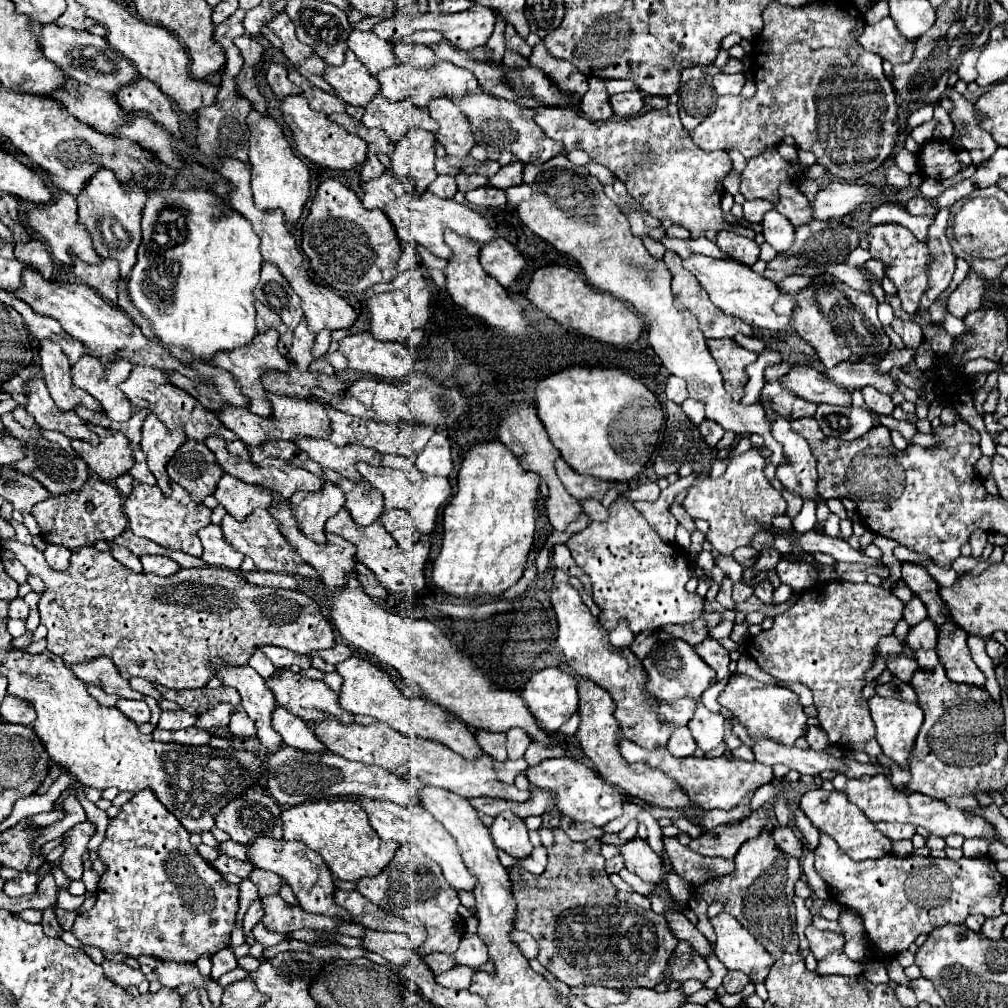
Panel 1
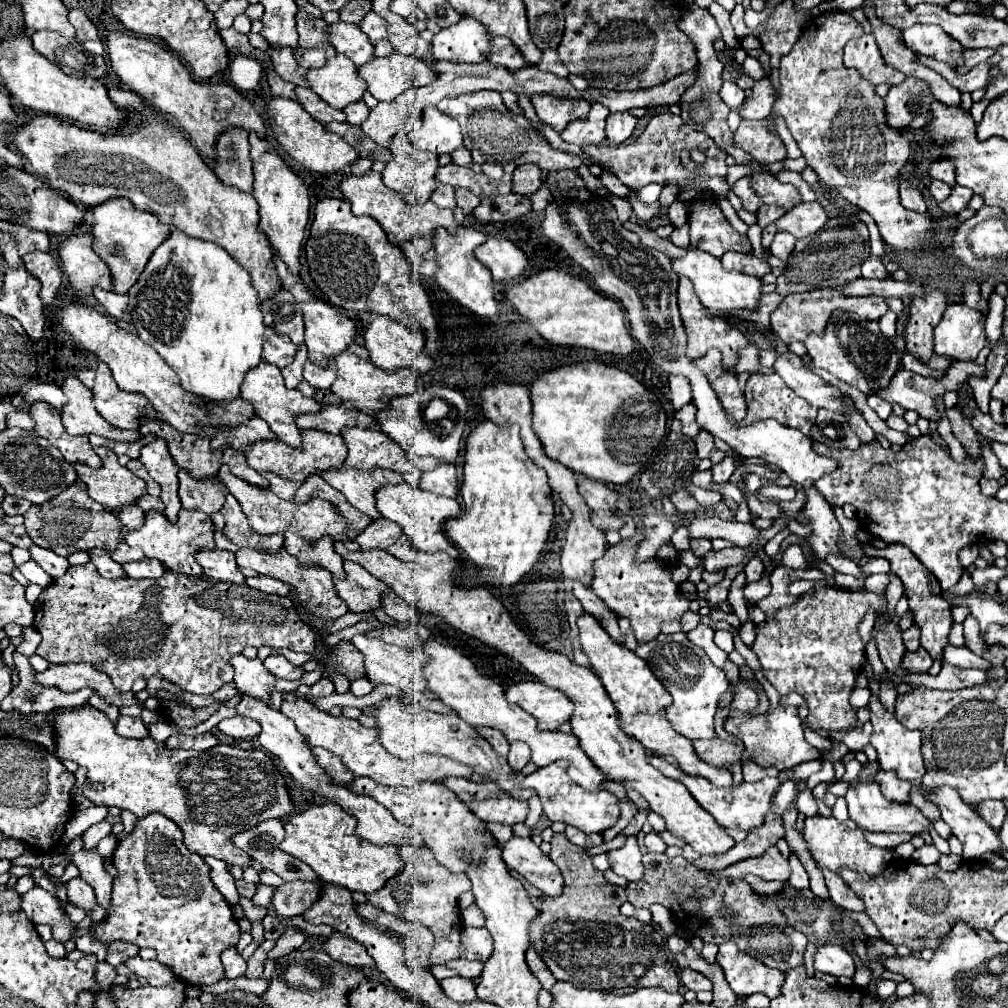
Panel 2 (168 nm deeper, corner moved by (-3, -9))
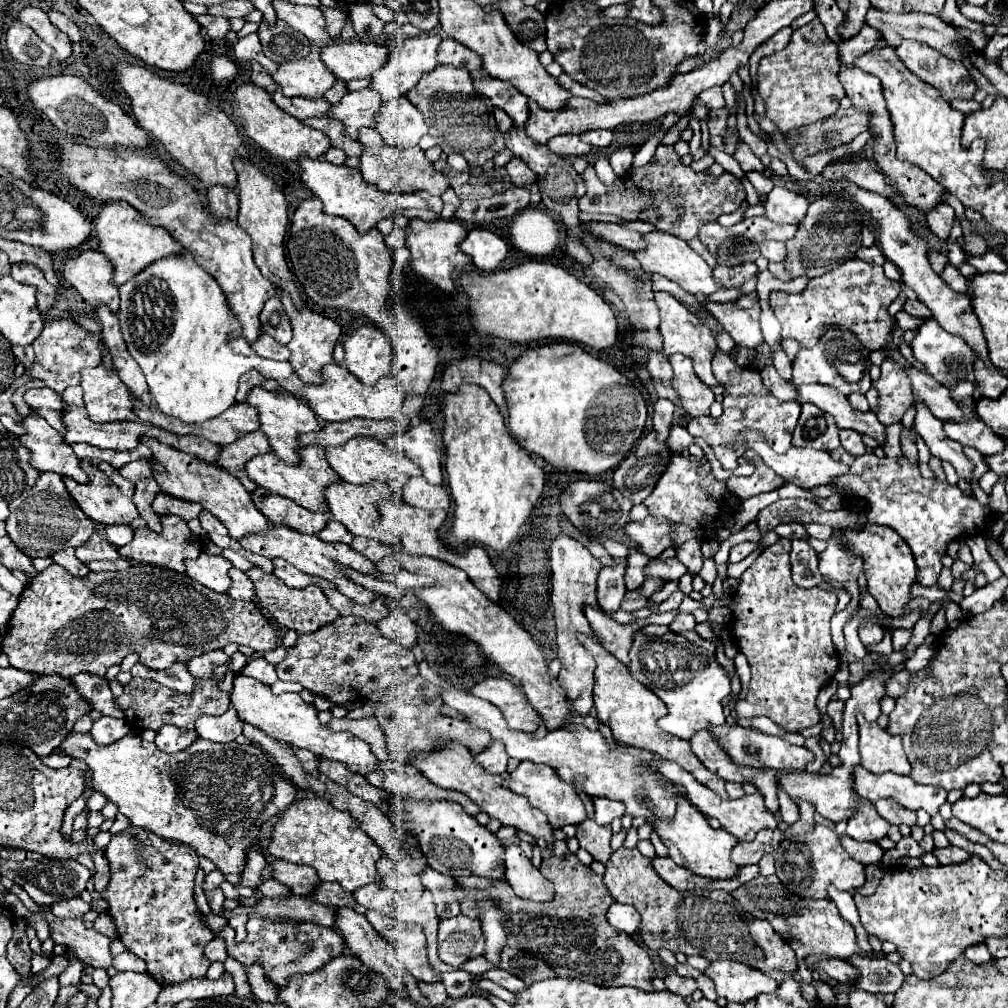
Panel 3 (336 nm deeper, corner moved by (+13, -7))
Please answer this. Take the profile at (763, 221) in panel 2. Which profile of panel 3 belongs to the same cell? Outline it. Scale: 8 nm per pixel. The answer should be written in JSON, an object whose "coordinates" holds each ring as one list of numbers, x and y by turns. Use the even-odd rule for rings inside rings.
{"coordinates":[[774,187,768,193,768,201,764,203,766,209,766,217,772,219,774,223,800,223,806,217,806,209,808,209,808,201,806,197,788,191,784,187]]}

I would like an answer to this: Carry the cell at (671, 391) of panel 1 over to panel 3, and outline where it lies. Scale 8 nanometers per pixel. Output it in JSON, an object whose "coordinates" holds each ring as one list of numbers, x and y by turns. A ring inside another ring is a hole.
{"coordinates":[[662,349,650,353,650,357,648,357,648,371,654,377,660,377,664,385,672,383,672,367,670,367,668,357,666,357,666,353]]}

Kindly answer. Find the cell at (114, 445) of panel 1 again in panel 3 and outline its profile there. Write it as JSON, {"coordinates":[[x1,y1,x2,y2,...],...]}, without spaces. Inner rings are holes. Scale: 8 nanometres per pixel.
{"coordinates":[[82,461,80,467,88,473,90,483,80,485,72,479,64,479,64,483,88,519,100,525,128,525,138,517,132,499,116,491,116,487,112,487,108,477,98,471,98,467,90,465,88,461]]}

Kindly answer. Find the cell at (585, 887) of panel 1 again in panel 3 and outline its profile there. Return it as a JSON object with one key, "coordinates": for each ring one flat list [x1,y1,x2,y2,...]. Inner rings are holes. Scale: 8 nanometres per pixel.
{"coordinates":[[556,841,554,851,542,851,542,875,556,887,556,899,550,903,534,903,528,899,520,899,514,895,512,887,506,881,492,881,484,877,458,877,456,885,464,891,460,899,462,913,478,919,476,907,476,891,482,891,502,911,502,927,506,931,506,945,518,947,522,951,534,953,544,959,558,977,564,979,588,979,596,985,604,987,636,987,642,991,656,991,652,987,652,979,656,977,654,965,648,949,636,943,630,935,616,931,608,921,608,907,614,903,608,887,602,881,602,875,596,875,590,867,582,865,578,857,566,847,566,841]]}

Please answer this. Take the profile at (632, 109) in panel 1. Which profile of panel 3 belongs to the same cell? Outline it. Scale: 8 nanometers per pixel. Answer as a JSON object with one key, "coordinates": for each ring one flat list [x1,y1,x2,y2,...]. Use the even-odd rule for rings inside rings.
{"coordinates":[[594,129,594,131,588,131,588,133,580,135,580,139,584,143,590,143,596,149,606,149,612,143,614,133,610,129]]}

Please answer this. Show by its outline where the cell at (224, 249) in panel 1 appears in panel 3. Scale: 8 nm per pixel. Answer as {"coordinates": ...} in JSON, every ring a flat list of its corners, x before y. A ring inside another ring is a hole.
{"coordinates":[[188,253,160,259,124,283,118,319,126,347,142,367,158,411,186,423,202,423,234,405,238,379,250,369,262,371,266,379,286,379,294,373,290,363,262,359,244,339,228,337,240,323,228,311,220,285]]}

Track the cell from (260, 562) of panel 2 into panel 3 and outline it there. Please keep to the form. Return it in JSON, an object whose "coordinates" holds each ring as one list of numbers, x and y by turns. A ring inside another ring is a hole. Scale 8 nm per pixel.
{"coordinates":[[258,567,250,569,248,577,252,579,254,589,256,589,256,605,260,609,268,611,270,617,278,625,282,625,286,629,292,629,292,631,296,631,300,635,302,633,314,633,314,631,318,631,320,627,324,627,328,623,332,623,338,617,338,611,328,603,326,595,316,585,312,585,312,587,304,589,304,591,294,591,286,583,280,583,280,579,276,575,268,575,268,573,260,571]]}

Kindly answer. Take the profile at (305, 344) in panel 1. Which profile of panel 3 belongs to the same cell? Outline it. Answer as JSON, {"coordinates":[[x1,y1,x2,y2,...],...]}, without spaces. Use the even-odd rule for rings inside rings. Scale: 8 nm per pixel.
{"coordinates":[[248,371,240,377,240,385,238,385,238,393,236,393,236,403,244,403,248,399,248,393,252,387,258,387,262,385,264,381,264,375,260,375,258,371]]}

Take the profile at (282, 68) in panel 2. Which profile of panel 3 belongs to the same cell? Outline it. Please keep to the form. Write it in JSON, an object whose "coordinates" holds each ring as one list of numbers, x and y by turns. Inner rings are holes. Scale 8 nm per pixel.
{"coordinates":[[250,33,242,39,238,39,234,43,234,55,240,59,240,61,258,61,268,73,276,71,276,65,262,53,262,45,260,45,260,39,256,33]]}

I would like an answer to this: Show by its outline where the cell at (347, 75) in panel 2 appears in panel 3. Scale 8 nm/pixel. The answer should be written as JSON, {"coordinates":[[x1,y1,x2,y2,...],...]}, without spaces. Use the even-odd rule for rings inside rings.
{"coordinates":[[312,43,310,53,300,61,280,63,278,71,272,73,272,79,278,83,286,97,304,95,310,99,322,97,324,91,332,87,336,77,320,61,320,47]]}

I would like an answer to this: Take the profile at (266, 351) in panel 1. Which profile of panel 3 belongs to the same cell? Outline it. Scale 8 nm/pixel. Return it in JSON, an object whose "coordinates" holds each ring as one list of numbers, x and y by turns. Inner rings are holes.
{"coordinates":[[254,387,248,395,248,403,252,407,256,407,260,411,260,429,266,433,274,453,286,461,288,465,298,465,300,457,298,457,298,437,304,433,312,433,312,431,320,431,320,423,316,421,314,411,298,397,286,393,286,391,266,391,262,387]]}

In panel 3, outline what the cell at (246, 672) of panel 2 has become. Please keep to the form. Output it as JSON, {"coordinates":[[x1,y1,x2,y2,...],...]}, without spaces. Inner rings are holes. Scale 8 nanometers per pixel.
{"coordinates":[[220,649,216,651,208,651,196,657,190,657,186,663,186,669,192,675,208,675,208,671,212,671,212,667,216,667,216,663,228,663,230,659,226,657,226,653,222,653]]}

